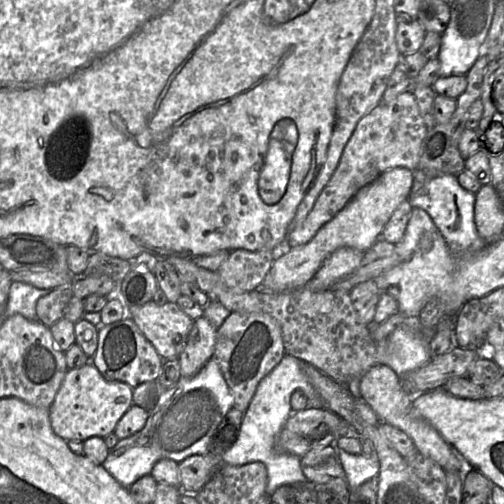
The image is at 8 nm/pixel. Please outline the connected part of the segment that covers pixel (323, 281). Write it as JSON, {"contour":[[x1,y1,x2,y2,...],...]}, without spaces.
{"contour":[[355,248,337,249,323,262,304,287,310,290,330,290,335,282,356,269,363,256,364,252]]}

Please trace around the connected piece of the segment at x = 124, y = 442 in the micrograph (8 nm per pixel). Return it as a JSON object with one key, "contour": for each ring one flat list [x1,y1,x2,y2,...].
{"contour":[[211,358,195,376,180,377,176,385,161,390,157,403,149,411,145,426,132,436,119,440,115,447,109,450,102,467,122,486,129,488,139,478,150,475,153,466,161,459,171,459,179,463,192,455,206,455,209,453,213,433,233,407,234,397,217,362]]}

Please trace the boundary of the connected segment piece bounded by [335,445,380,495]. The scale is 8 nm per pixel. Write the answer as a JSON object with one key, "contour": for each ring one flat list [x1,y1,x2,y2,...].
{"contour":[[335,445,335,449,345,471,345,479,351,494,355,495,355,491,366,481,377,478,380,463,375,454,370,457,362,454,353,455,344,452,337,445]]}

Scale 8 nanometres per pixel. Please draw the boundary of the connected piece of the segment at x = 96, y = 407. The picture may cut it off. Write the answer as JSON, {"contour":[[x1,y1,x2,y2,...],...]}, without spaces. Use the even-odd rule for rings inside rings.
{"contour":[[89,361,66,372,61,386,49,407,53,432,66,441,85,441,113,433,118,421,133,405,133,388,123,382,106,380]]}

